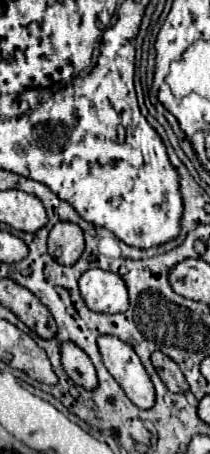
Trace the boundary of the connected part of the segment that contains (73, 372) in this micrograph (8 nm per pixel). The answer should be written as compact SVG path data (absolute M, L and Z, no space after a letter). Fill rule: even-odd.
M71 342L63 344L63 348L61 348L61 362L63 362L63 368L65 368L67 376L77 386L83 386L85 390L95 390L97 388L95 366L91 364L89 356L81 348L77 348Z

